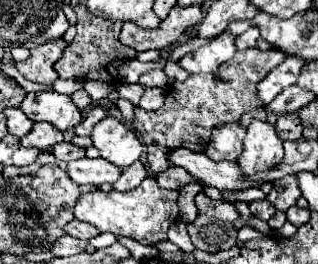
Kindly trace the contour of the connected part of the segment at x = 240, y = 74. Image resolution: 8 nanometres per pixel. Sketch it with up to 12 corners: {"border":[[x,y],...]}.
{"border":[[240,50],[216,74],[134,110],[154,174],[168,152],[202,152],[214,126],[262,108],[256,84],[284,60]]}

